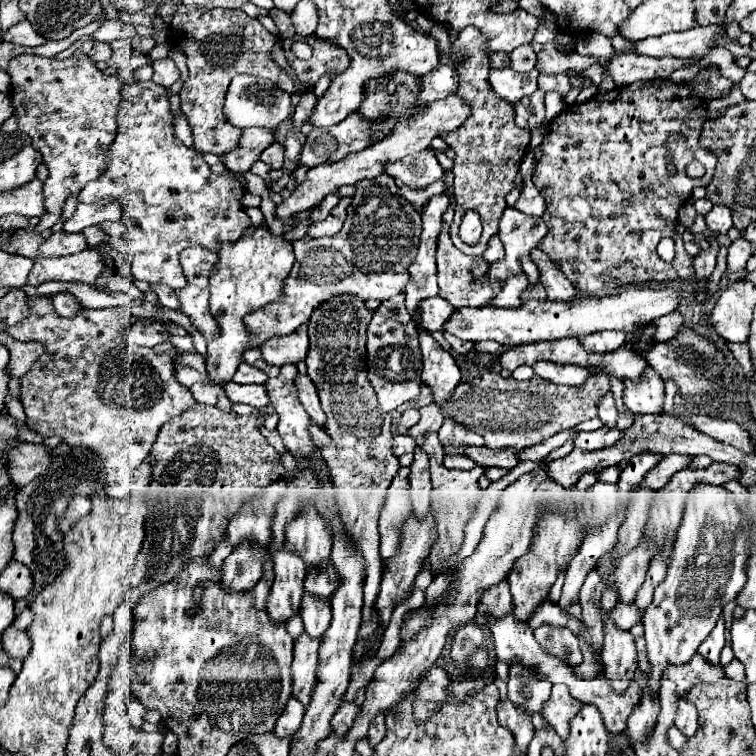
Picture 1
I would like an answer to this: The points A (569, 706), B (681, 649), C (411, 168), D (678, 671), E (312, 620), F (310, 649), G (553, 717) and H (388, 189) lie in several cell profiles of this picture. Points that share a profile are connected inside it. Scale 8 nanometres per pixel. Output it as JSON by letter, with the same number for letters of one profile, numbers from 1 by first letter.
{"A":1,"B":2,"C":3,"D":4,"E":5,"F":6,"G":1,"H":7}

